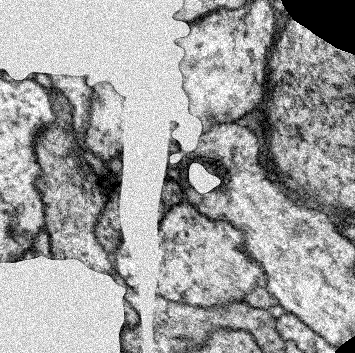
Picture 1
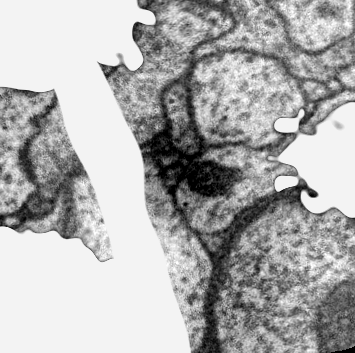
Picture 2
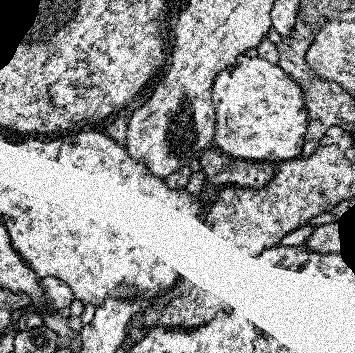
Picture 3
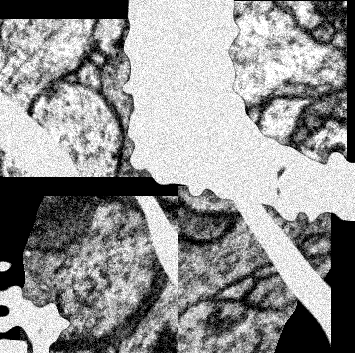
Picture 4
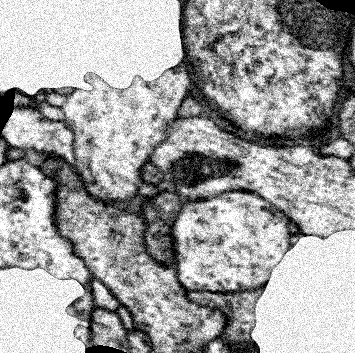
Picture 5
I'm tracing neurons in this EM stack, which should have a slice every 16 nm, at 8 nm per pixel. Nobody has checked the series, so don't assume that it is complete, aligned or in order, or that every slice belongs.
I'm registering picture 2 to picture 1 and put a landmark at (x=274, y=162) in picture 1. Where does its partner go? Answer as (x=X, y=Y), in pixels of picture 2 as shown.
(x=254, y=216)

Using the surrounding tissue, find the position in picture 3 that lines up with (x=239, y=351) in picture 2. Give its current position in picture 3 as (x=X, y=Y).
(x=5, y=107)

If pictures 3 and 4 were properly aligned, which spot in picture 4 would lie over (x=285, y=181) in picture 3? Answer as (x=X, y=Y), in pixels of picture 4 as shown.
(x=239, y=234)

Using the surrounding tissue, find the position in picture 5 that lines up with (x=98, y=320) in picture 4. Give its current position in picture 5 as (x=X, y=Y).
(x=221, y=87)

